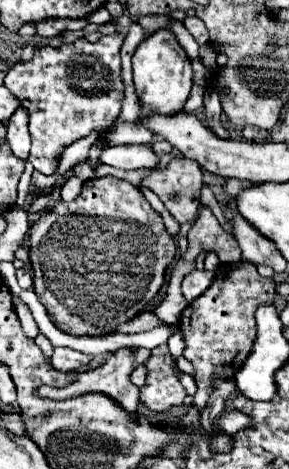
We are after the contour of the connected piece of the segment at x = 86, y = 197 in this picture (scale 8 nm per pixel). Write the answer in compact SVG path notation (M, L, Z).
M116 177L90 179L82 185L82 191L74 201L70 201L70 203L58 201L50 211L46 211L38 221L32 223L32 229L30 229L30 235L28 235L28 247L30 247L30 265L32 265L32 271L34 271L34 291L40 299L40 303L46 307L48 317L52 319L52 323L68 335L106 335L112 329L116 329L118 325L122 325L122 323L130 321L132 317L136 317L154 299L154 295L158 293L158 289L164 283L166 267L176 257L174 237L166 233L162 217L150 207L150 203L144 199L144 195L140 193L140 189L136 185L132 185L128 181L120 181Z

